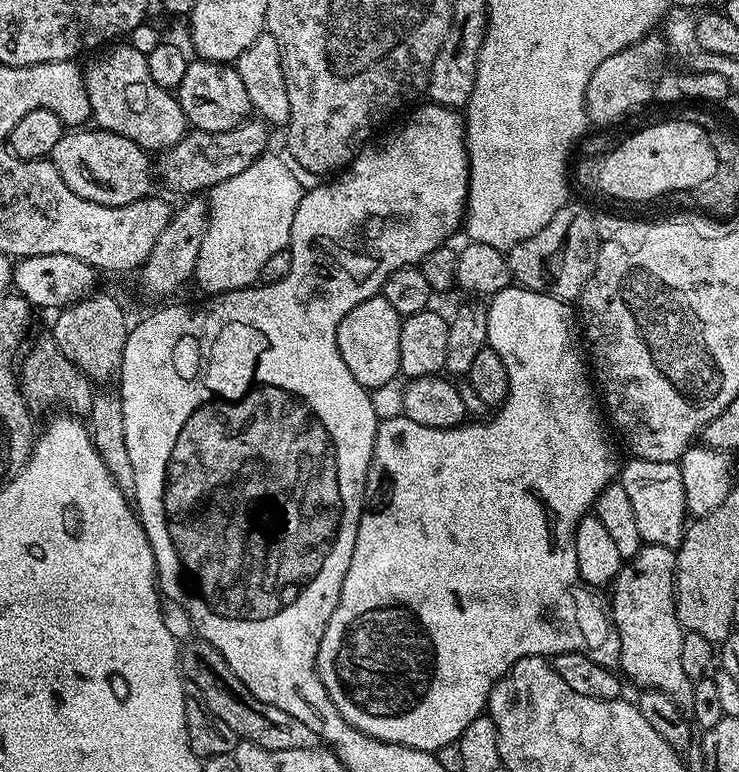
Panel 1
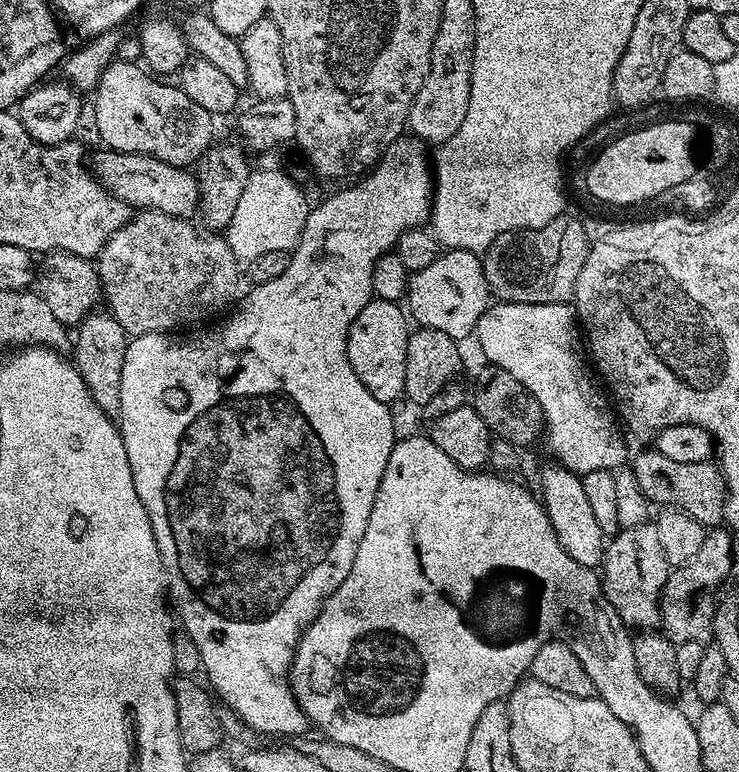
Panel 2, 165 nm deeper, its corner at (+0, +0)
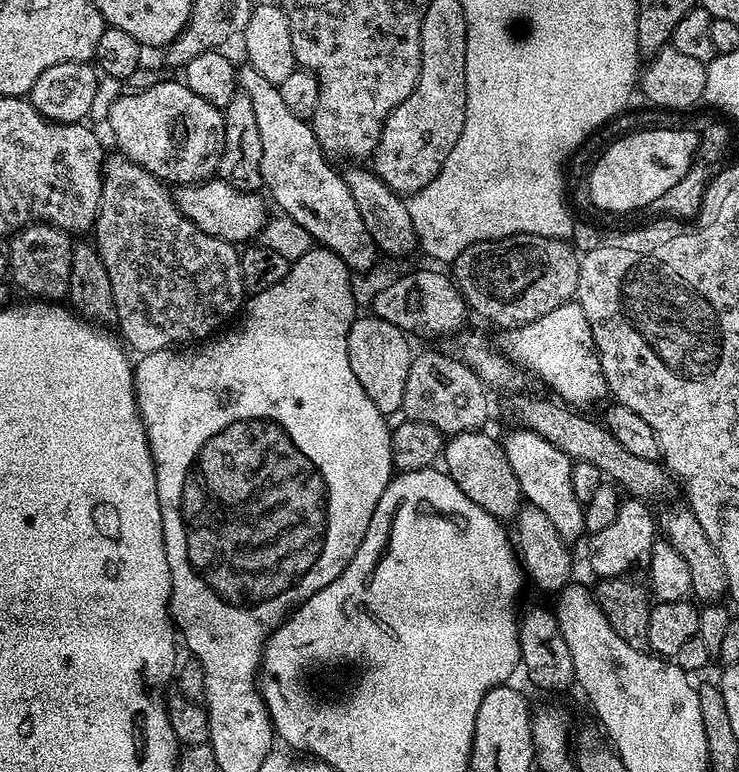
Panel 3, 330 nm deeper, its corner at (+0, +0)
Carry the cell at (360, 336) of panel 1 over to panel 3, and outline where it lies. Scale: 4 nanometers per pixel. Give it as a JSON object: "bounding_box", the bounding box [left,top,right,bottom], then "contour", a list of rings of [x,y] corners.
{"bounding_box":[350,314,414,414],"contour":[[[371,314],[357,315],[356,321],[350,326],[350,370],[354,370],[354,378],[358,378],[358,383],[362,390],[366,390],[370,402],[374,402],[374,406],[378,406],[378,410],[385,414],[404,406],[406,377],[410,375],[414,355],[414,349],[408,345],[408,340],[409,333]]]}

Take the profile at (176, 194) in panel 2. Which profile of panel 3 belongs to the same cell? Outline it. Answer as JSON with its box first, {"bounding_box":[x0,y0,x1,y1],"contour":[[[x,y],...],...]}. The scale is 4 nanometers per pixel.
{"bounding_box":[174,178,270,246],"contour":[[[219,178],[204,180],[201,184],[181,184],[175,189],[174,199],[181,214],[194,222],[198,230],[233,246],[255,241],[270,219],[269,205],[260,192],[243,192]]]}

